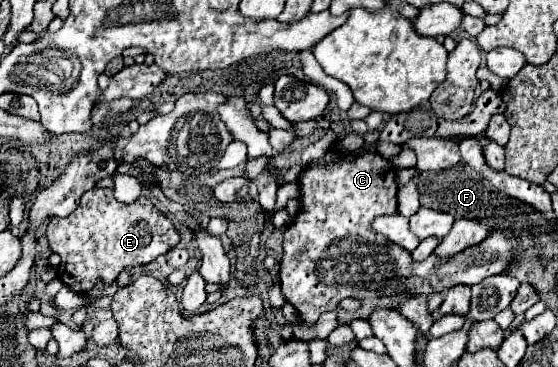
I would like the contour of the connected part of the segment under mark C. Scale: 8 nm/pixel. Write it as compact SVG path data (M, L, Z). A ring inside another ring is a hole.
M371 152L361 156L335 154L337 164L325 168L321 166L323 160L315 160L299 176L301 212L283 238L281 290L305 324L311 326L319 314L327 310L337 312L339 324L369 318L373 308L397 308L403 296L443 292L455 284L479 284L487 276L501 274L511 262L519 244L511 238L511 232L499 232L497 228L481 244L451 260L439 262L435 256L429 256L423 262L413 262L409 252L371 228L375 216L393 214L397 210L395 166ZM343 298L359 300L361 308L355 312L341 308L339 302Z

